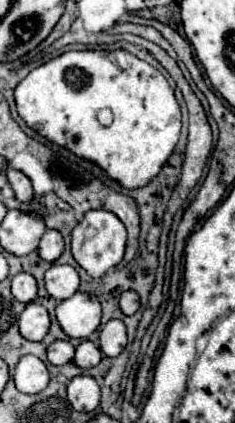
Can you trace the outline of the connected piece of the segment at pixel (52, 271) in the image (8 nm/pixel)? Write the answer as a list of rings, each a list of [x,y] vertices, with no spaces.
[[[54,264],[52,268],[46,270],[46,290],[52,298],[56,298],[58,302],[60,300],[66,300],[70,298],[72,294],[78,292],[78,286],[80,286],[80,276],[78,272],[68,266],[68,264]]]

